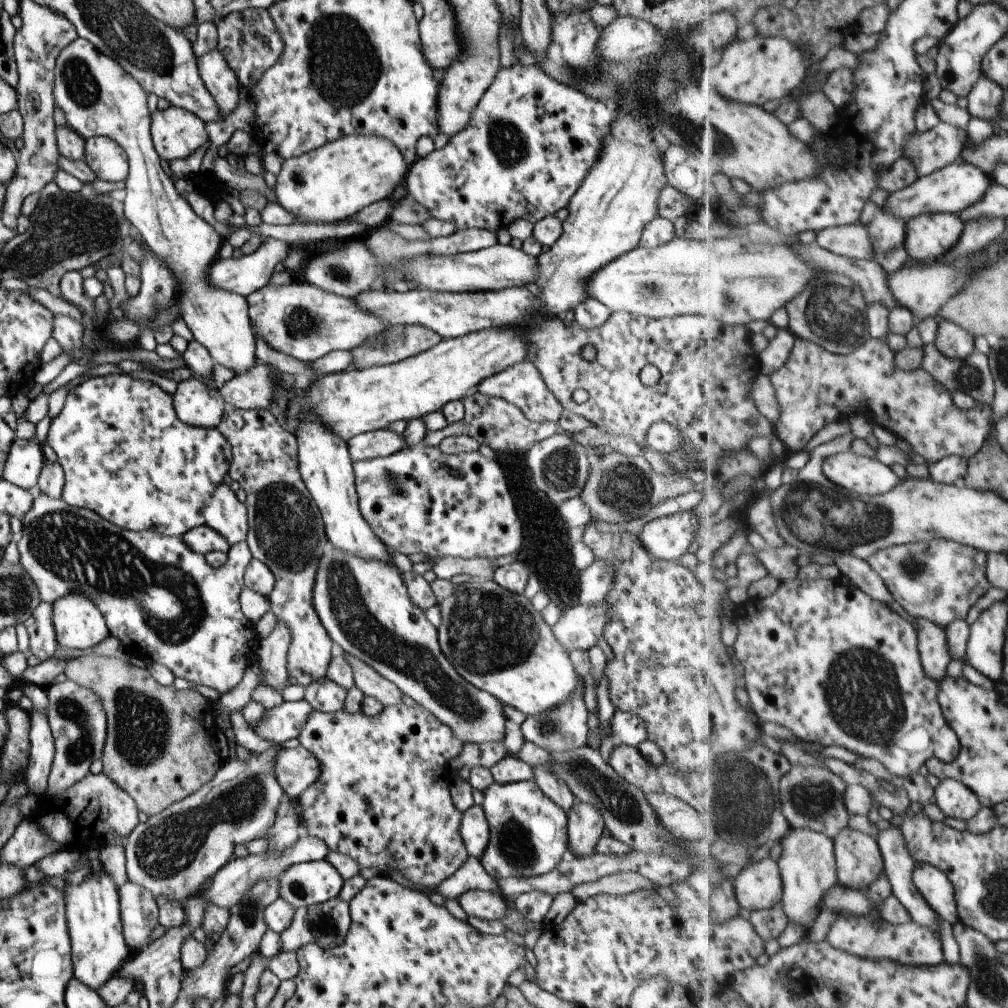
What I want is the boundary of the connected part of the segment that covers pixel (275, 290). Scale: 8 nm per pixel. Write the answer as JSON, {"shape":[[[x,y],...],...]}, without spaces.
{"shape":[[[270,282],[246,297],[254,336],[260,336],[272,350],[296,360],[318,360],[334,350],[348,350],[364,340],[380,336],[389,324],[362,310],[356,299],[330,294],[309,283],[274,285]]]}

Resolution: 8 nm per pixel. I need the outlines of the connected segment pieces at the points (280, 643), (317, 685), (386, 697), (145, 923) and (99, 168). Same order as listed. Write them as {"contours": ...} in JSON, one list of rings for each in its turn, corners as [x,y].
{"contours":[[[[276,621],[274,630],[268,633],[268,638],[259,641],[255,653],[255,661],[262,672],[260,686],[274,688],[281,693],[290,685],[286,668],[287,652],[290,644],[290,630],[285,622]]],[[[328,676],[312,682],[312,684],[304,687],[304,690],[306,702],[314,708],[314,711],[322,713],[333,713],[342,710],[348,694],[346,688],[338,686]]],[[[344,653],[344,660],[352,666],[355,686],[362,690],[366,697],[377,698],[386,708],[402,704],[403,692],[387,678],[380,676],[371,666],[355,656]]],[[[126,882],[119,888],[124,940],[132,953],[150,942],[150,932],[158,926],[159,908],[154,896],[140,884]]],[[[108,137],[85,139],[84,160],[98,179],[109,183],[125,181],[129,173],[126,152]]]]}

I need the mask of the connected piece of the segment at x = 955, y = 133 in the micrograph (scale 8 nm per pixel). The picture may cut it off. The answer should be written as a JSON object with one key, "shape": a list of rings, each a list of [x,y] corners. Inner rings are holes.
{"shape":[[[942,121],[928,132],[916,130],[907,144],[906,156],[916,164],[920,176],[930,176],[962,160],[966,132],[959,124]]]}

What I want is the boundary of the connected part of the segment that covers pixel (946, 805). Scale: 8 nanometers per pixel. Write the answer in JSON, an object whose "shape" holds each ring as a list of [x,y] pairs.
{"shape":[[[946,779],[935,783],[937,804],[946,816],[968,822],[983,810],[983,801],[980,800],[979,793],[965,785],[964,781]]]}

